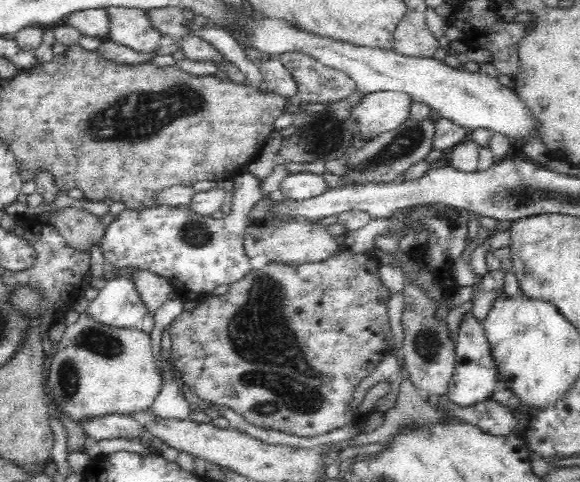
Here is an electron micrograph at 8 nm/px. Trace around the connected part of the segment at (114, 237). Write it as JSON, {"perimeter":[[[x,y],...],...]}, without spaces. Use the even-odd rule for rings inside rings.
{"perimeter":[[[242,169],[232,178],[233,190],[229,200],[233,210],[223,217],[223,220],[213,220],[211,216],[197,216],[188,211],[188,208],[175,206],[153,206],[151,208],[134,211],[129,208],[117,214],[115,220],[105,228],[101,238],[101,249],[105,260],[118,268],[136,268],[149,270],[171,281],[172,291],[179,298],[195,300],[197,296],[205,296],[213,292],[221,284],[235,284],[252,270],[250,256],[244,250],[244,230],[247,228],[249,212],[253,206],[263,199],[261,181],[248,170]]]}

